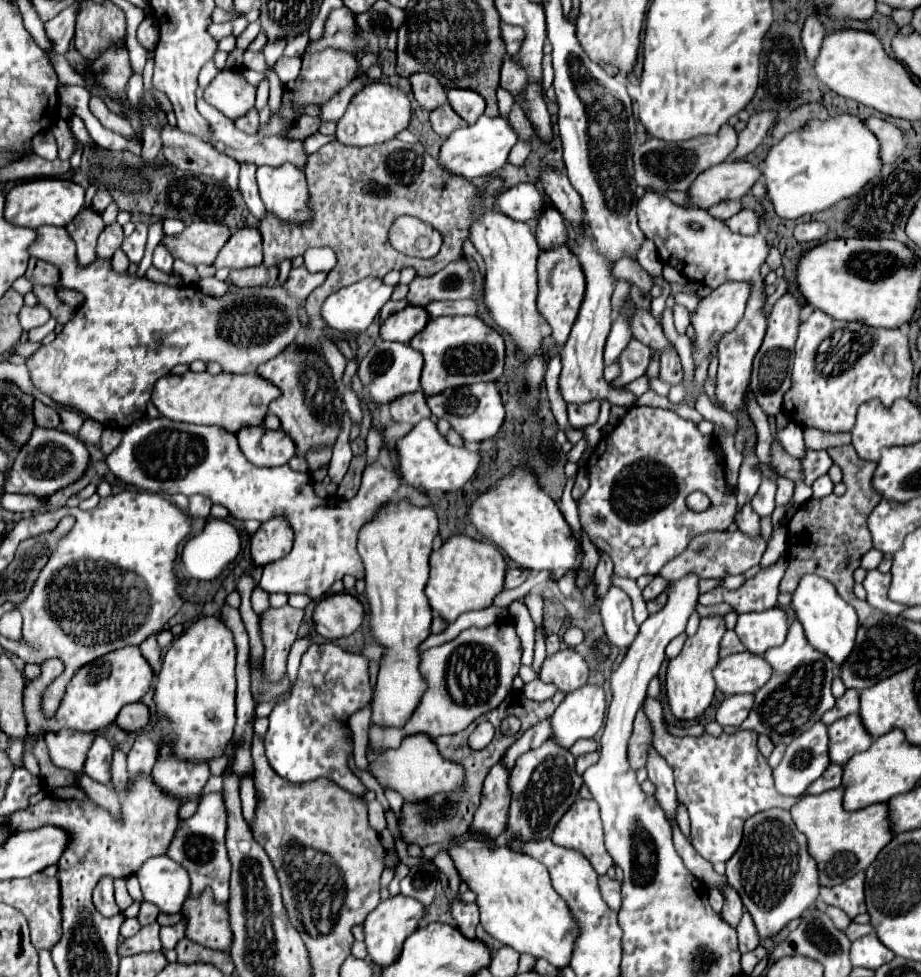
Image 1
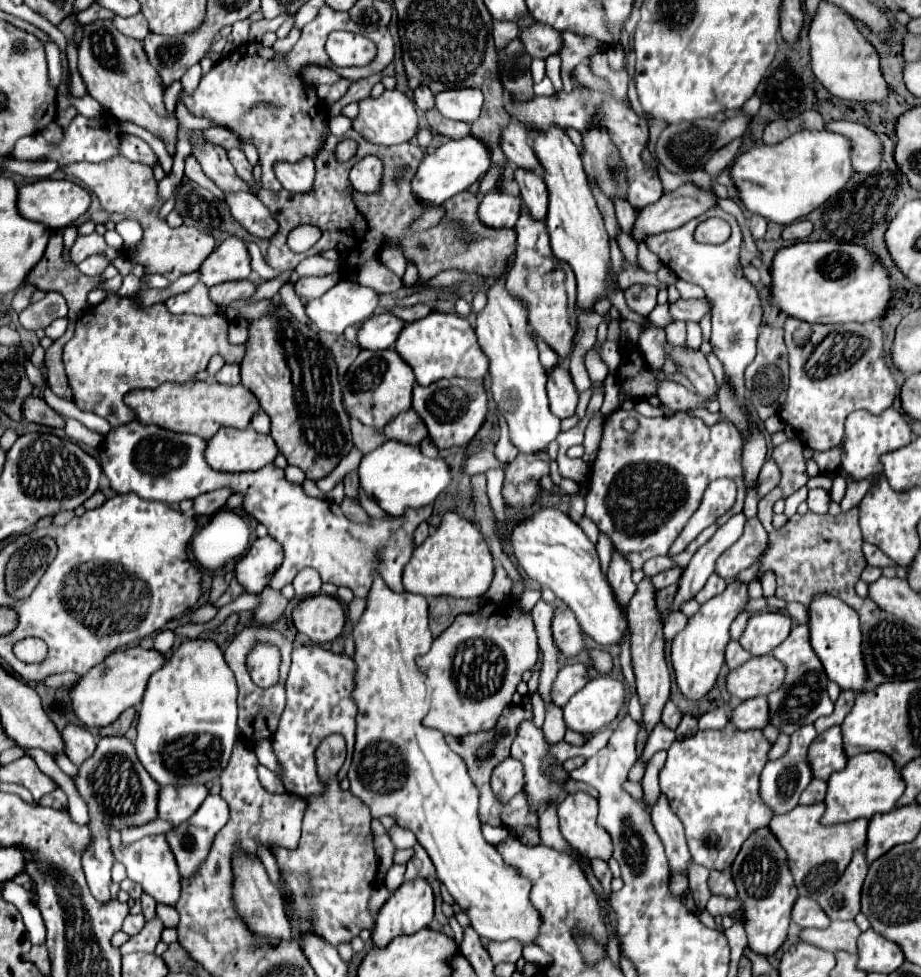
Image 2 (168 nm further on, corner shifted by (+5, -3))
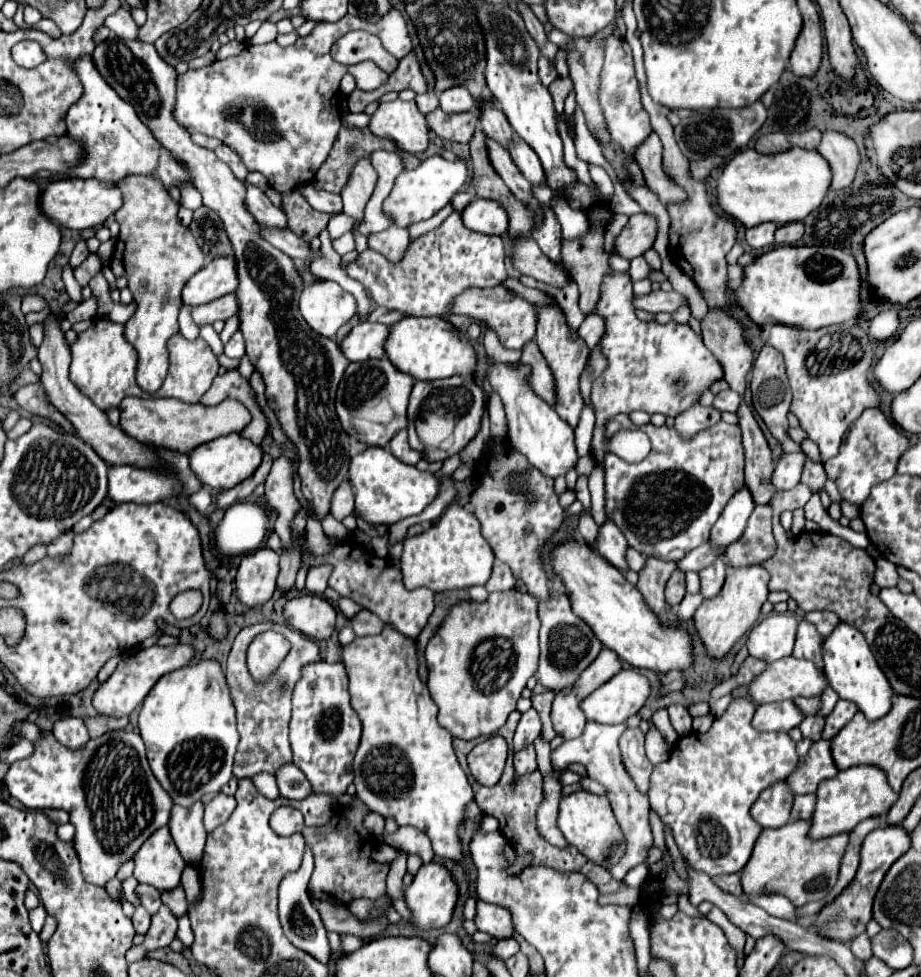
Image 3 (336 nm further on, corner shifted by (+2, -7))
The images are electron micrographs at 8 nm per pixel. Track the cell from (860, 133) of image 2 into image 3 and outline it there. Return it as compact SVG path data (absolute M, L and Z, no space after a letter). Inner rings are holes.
M826 131L822 135L822 141L816 147L816 151L820 155L824 155L824 159L828 161L828 165L832 169L830 187L846 189L854 181L854 175L860 165L860 155L858 155L856 143L850 137L846 137L844 133Z

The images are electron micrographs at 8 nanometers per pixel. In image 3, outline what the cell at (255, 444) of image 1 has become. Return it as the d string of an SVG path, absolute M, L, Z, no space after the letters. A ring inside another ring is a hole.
M232 433L226 437L218 437L214 441L208 441L204 445L198 445L190 453L190 469L202 485L212 487L216 491L224 491L248 479L248 475L252 475L252 471L256 471L256 467L260 465L260 459L262 459L262 449L258 445L244 443L244 439L238 437L238 433Z

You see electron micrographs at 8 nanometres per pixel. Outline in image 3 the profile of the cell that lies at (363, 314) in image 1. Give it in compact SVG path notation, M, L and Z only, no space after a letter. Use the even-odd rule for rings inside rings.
M316 281L304 287L300 313L318 335L334 339L336 331L356 313L356 299L334 281Z

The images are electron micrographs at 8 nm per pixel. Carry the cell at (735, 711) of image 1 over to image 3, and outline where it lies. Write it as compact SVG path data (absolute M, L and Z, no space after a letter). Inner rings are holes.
M780 701L770 705L758 705L754 715L754 727L758 731L790 731L804 721L804 713L794 701Z

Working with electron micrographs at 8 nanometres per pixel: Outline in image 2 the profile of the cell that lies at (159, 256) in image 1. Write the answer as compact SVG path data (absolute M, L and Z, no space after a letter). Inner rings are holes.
M126 257L116 258L113 265L117 268L122 277L125 277L129 273L134 274L137 277L143 276L143 267L139 264L130 263L130 260L126 259Z

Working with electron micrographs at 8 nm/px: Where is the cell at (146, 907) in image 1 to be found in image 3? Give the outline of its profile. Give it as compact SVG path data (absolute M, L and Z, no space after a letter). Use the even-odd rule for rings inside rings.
M140 883L140 885L136 887L136 893L138 893L138 897L140 897L140 903L146 907L146 911L148 911L150 915L154 915L154 913L160 909L162 901L160 901L160 891L156 891L156 887Z

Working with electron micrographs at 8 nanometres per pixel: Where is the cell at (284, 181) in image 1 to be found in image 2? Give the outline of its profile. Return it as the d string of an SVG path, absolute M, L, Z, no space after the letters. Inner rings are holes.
M327 5L321 7L319 15L307 23L301 31L301 39L295 43L293 51L287 55L283 61L279 55L273 53L271 47L263 47L261 43L247 43L239 49L233 49L225 59L213 65L213 69L201 79L199 87L191 97L185 99L185 105L199 117L209 117L217 125L235 129L237 133L245 135L255 143L259 151L259 161L261 161L261 185L263 189L269 191L281 191L281 183L275 179L271 171L271 163L277 159L285 161L297 161L301 155L315 157L317 151L321 149L323 143L323 133L325 133L325 121L327 121L327 111L323 117L323 105L317 99L315 87L307 85L301 79L301 67L307 63L317 63L335 69L343 77L369 77L373 73L381 73L391 61L395 53L393 39L387 29L375 31L373 43L377 45L377 55L371 63L363 67L335 67L331 59L325 53L325 41L327 35L335 29L343 31L355 31L355 23L351 21L349 13L333 11ZM249 73L269 73L267 79L255 79L255 75ZM207 93L207 99L203 95ZM257 101L271 101L277 107L275 109L259 109L255 107Z

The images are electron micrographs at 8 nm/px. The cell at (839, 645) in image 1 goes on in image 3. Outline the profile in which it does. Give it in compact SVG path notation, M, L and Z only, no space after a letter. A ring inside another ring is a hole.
M840 623L832 631L832 635L824 639L824 673L838 697L854 701L868 721L876 721L892 709L894 689L888 683L882 669L878 667L864 635L860 635L860 631L856 631L854 627Z

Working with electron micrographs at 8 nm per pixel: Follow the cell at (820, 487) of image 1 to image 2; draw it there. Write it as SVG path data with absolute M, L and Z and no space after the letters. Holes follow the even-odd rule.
M821 487L809 489L807 505L809 505L809 511L813 511L813 513L827 513L827 507L829 507L829 493L827 493L825 489L821 489Z

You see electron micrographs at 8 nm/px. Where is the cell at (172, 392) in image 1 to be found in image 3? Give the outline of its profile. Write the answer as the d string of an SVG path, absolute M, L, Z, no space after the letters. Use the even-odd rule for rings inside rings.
M124 397L120 403L120 427L136 441L176 453L190 453L200 443L208 443L216 437L238 433L250 423L248 409L234 399L226 399L220 405L204 407L202 403L180 403L176 399L140 399Z

